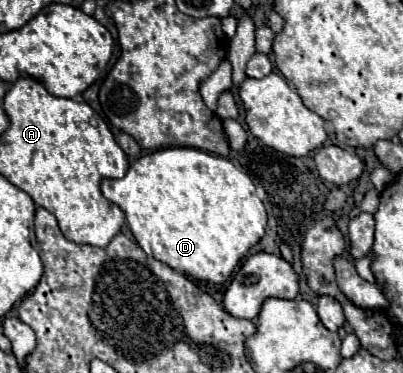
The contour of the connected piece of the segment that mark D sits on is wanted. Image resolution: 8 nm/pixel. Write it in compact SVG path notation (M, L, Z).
M168 147L168 149L156 149L152 153L146 153L138 161L134 161L130 165L130 169L126 171L126 175L122 179L104 179L100 187L102 187L102 195L106 199L114 201L124 211L126 221L128 221L128 227L130 227L134 239L138 241L138 245L144 249L144 253L148 257L154 257L154 259L170 265L172 269L176 269L176 271L180 271L184 275L190 275L194 279L200 279L200 281L224 283L232 275L232 271L236 269L236 265L246 257L246 253L250 251L250 247L256 245L264 237L264 231L266 231L266 209L264 209L262 201L256 195L256 187L254 187L252 179L244 171L240 171L238 167L234 167L228 159L224 159L220 155L212 155L212 153L200 151L200 149L194 149L194 147Z

